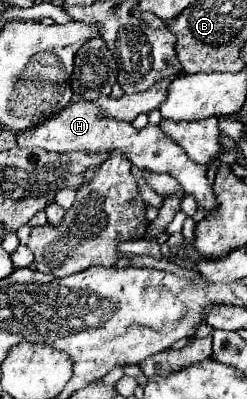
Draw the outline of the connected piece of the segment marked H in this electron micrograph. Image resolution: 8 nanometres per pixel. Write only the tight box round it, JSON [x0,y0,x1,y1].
[17,101,217,215]

